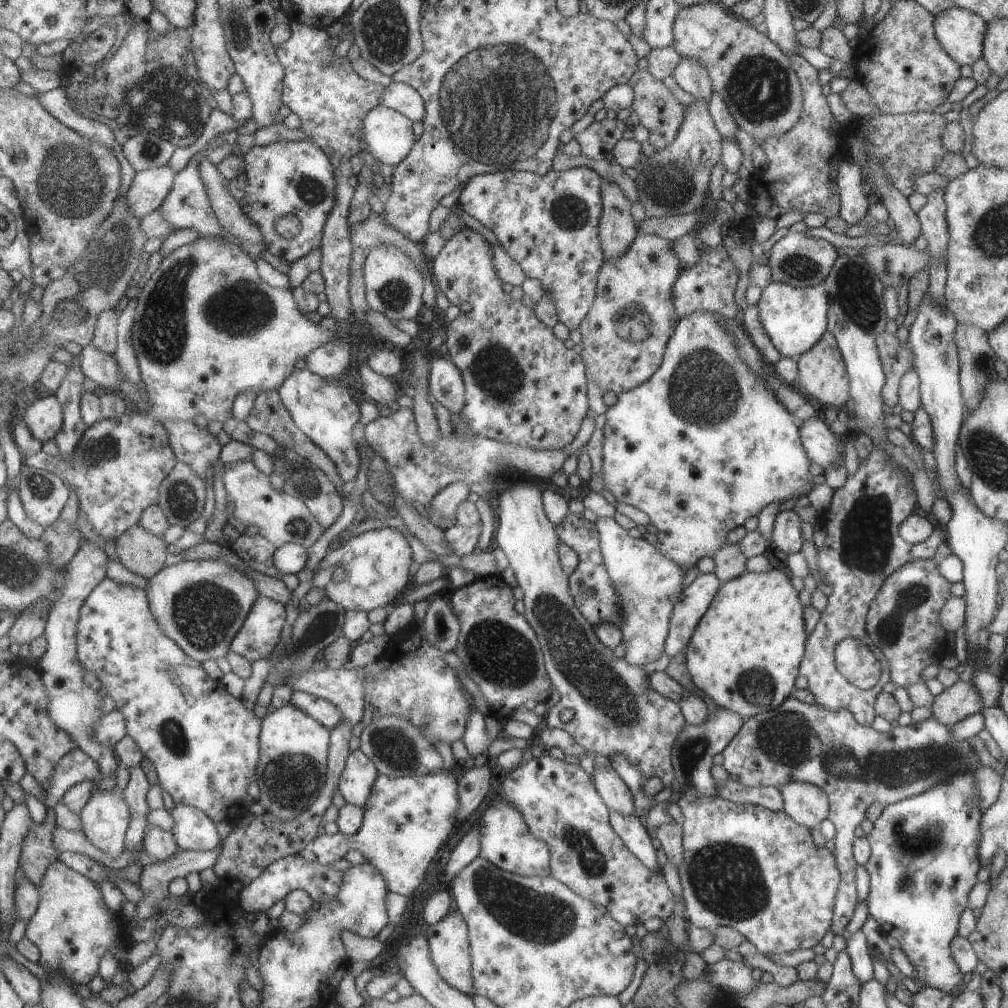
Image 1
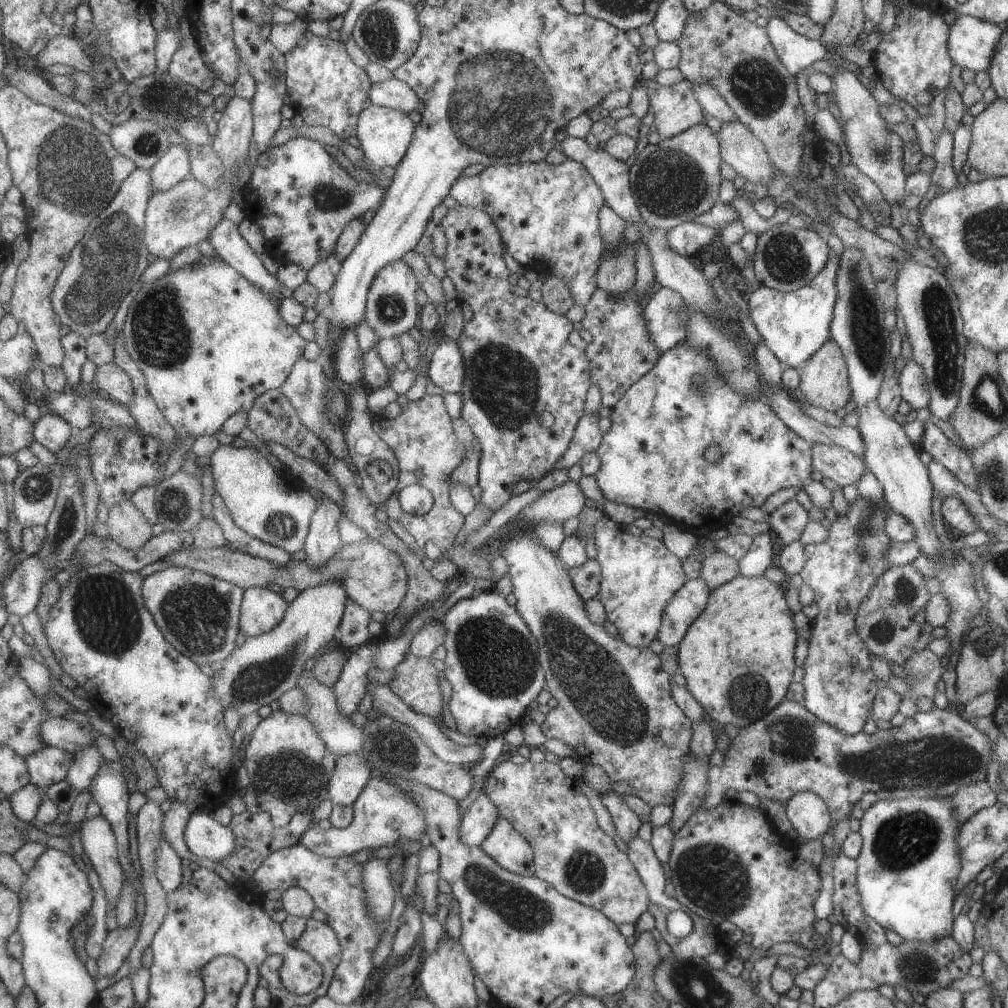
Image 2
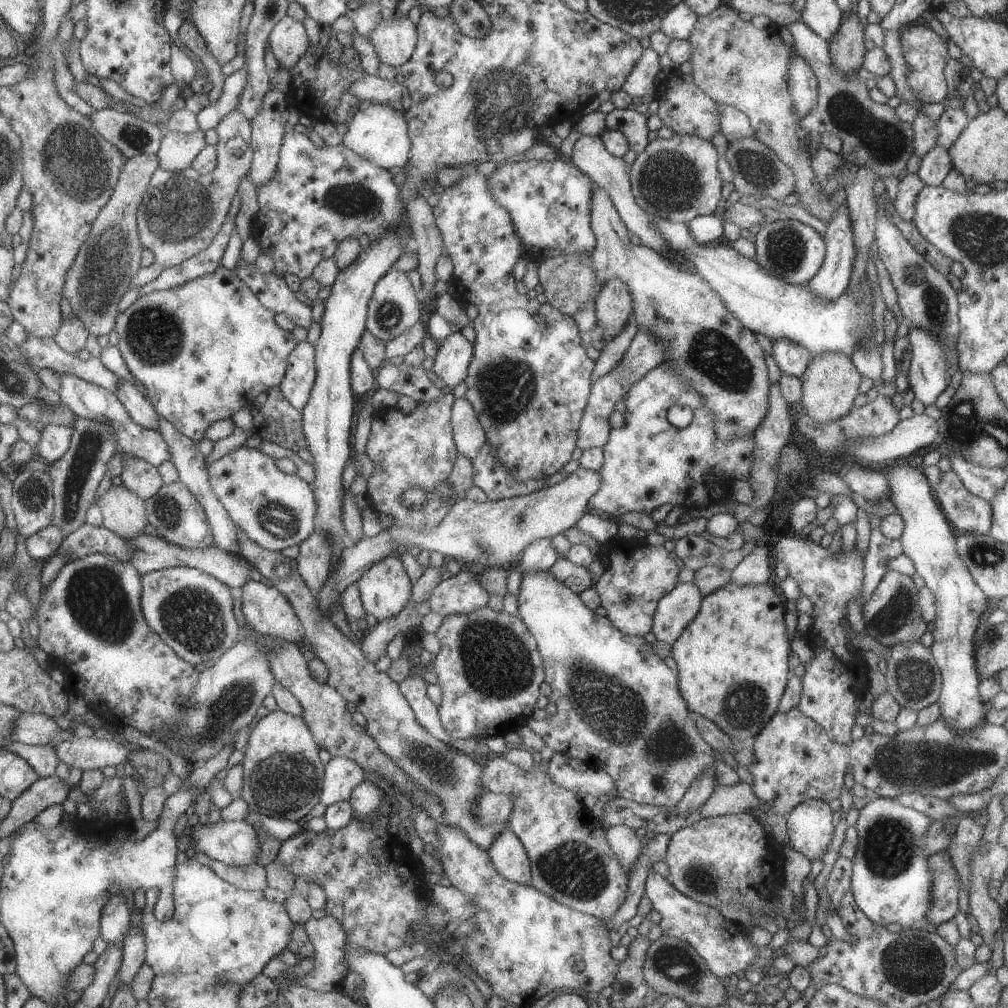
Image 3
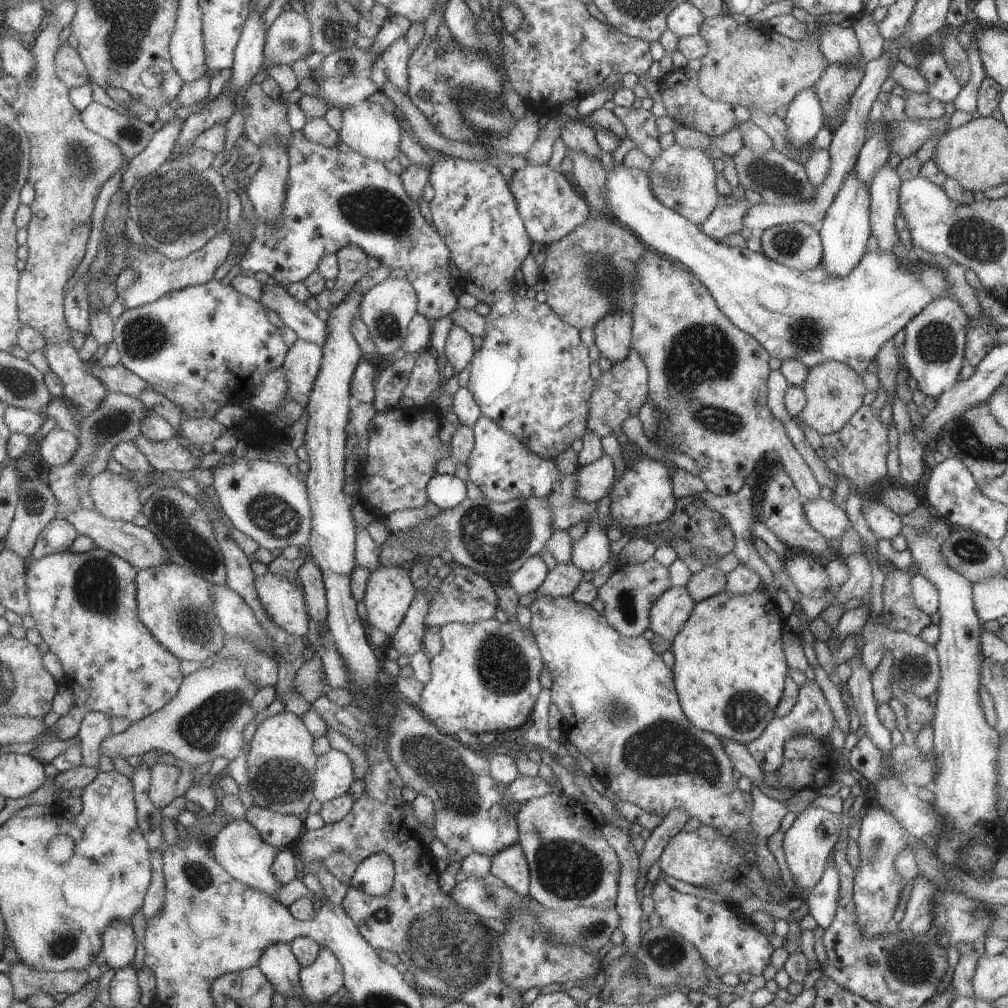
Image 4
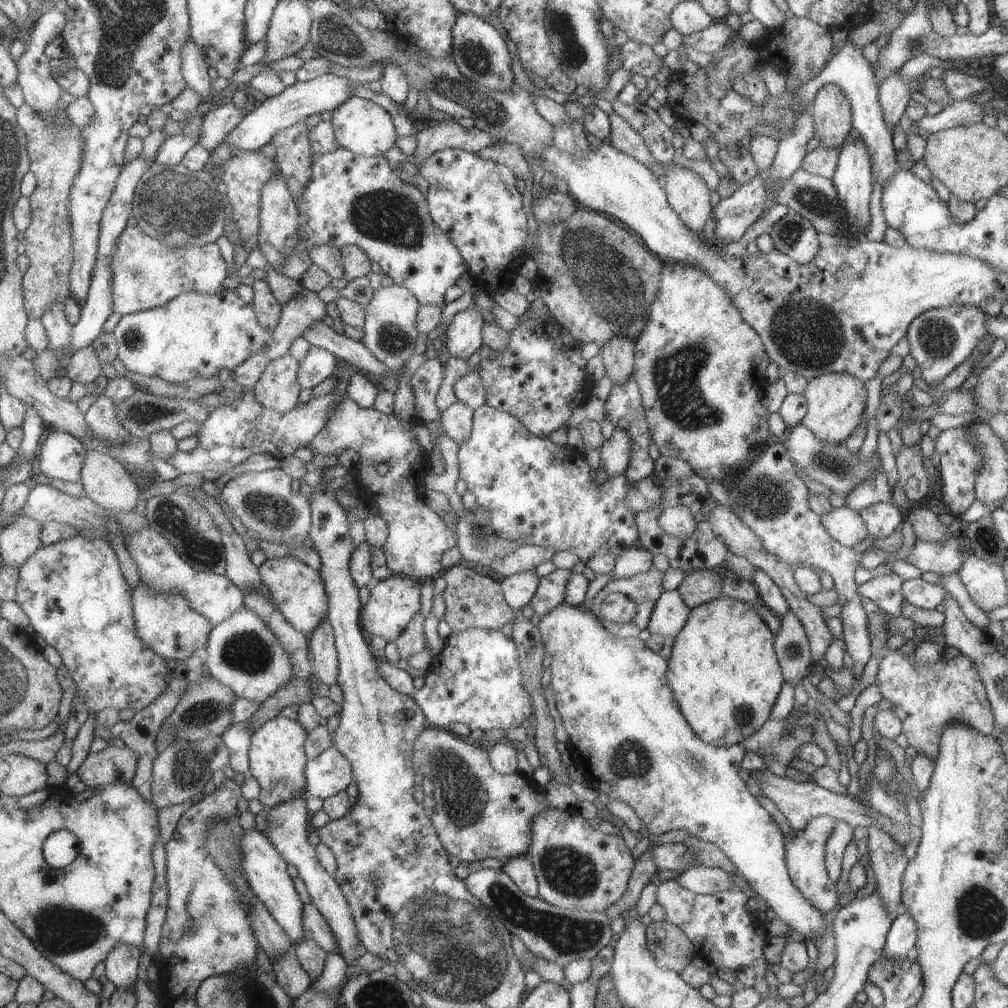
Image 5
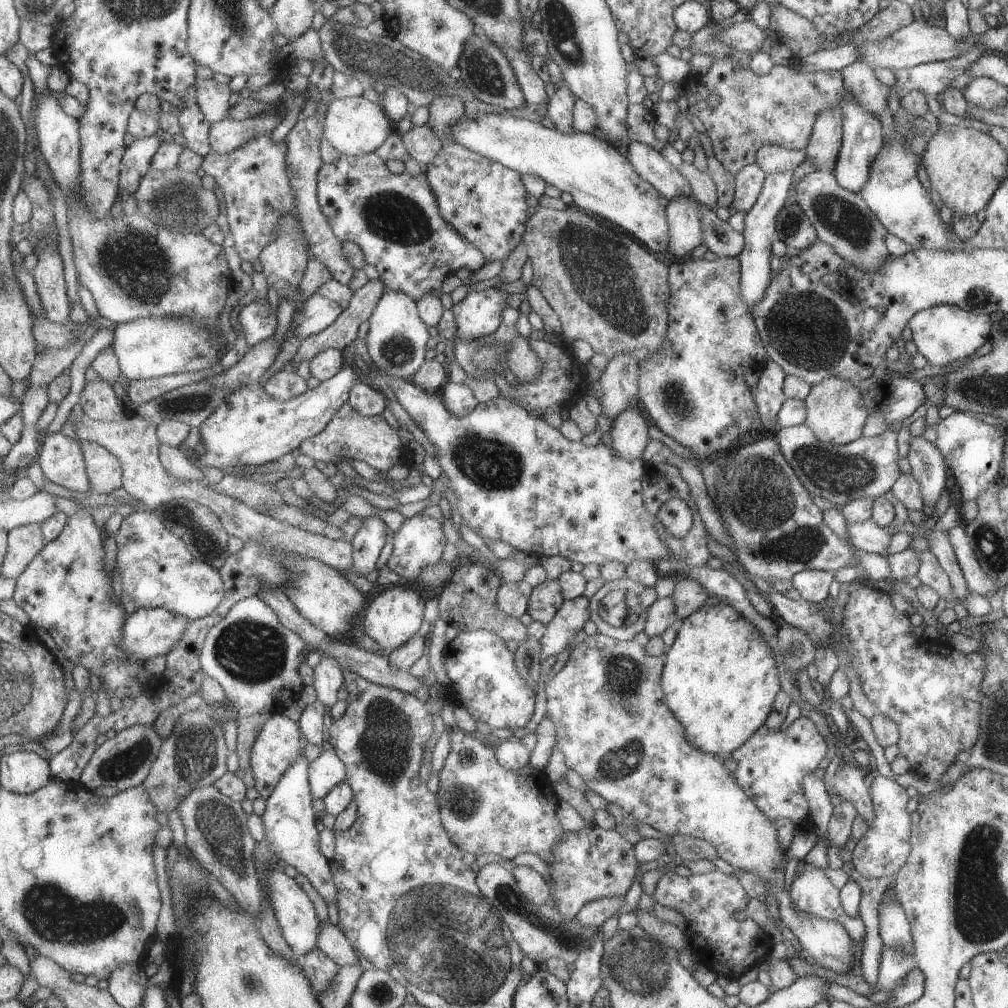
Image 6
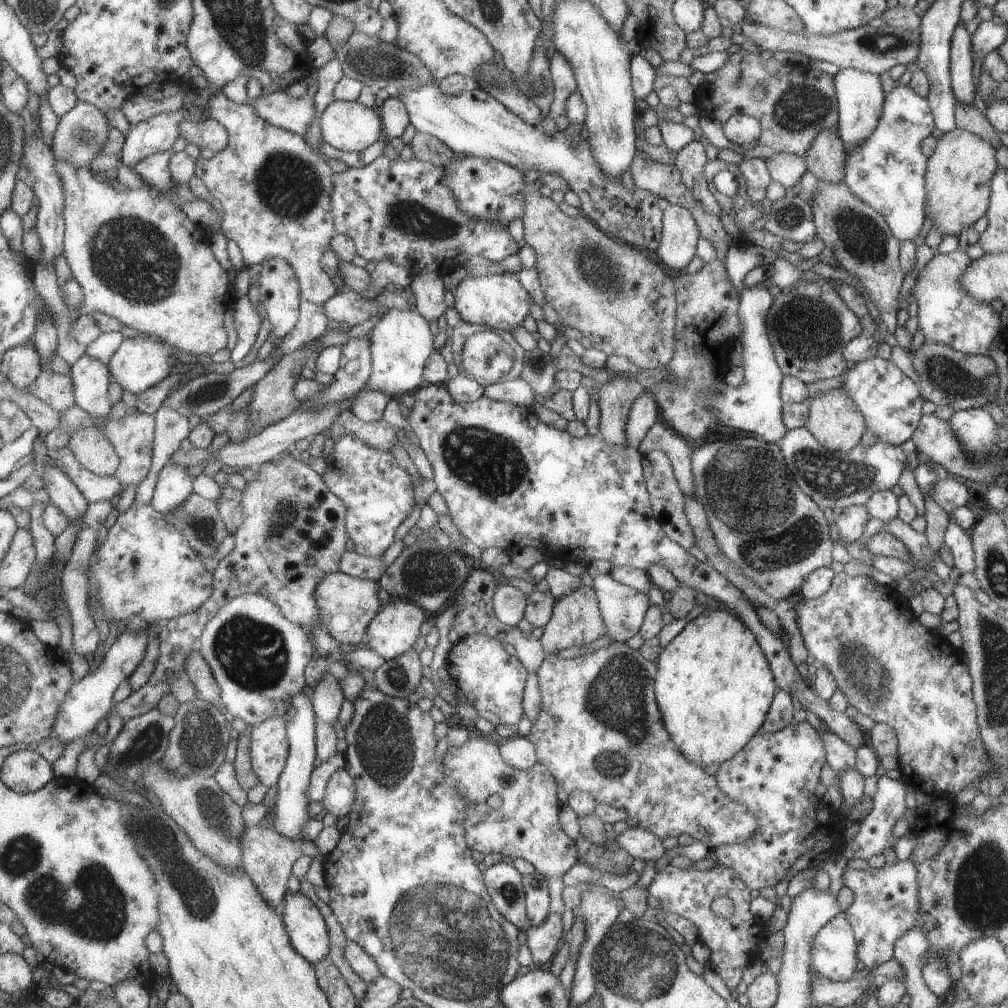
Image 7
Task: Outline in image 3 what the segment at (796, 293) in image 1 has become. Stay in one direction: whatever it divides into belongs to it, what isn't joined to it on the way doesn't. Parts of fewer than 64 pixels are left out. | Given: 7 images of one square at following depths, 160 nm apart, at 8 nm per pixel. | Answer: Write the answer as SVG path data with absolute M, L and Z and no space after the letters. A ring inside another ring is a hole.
M836 206L837 212L826 224L826 231L823 237L825 245L824 261L819 270L806 282L810 292L825 303L833 302L843 291L846 290L853 259L856 257L854 240L846 206ZM778 338L770 341L771 352L782 374L794 377L801 376L807 370L808 362L812 355L807 349L798 344L787 341L786 338Z

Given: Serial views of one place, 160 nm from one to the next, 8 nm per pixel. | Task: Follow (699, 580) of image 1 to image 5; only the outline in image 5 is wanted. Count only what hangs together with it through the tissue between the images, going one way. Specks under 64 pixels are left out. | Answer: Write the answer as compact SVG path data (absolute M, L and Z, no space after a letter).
M677 589L664 590L656 598L646 629L650 634L673 638L685 624L688 610Z

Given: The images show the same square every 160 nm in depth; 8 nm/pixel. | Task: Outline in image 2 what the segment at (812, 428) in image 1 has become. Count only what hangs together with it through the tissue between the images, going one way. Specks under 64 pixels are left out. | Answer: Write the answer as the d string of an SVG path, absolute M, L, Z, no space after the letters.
M817 443L810 445L810 453L813 471L820 472L823 478L829 478L841 488L857 484L866 467L857 455L843 447Z

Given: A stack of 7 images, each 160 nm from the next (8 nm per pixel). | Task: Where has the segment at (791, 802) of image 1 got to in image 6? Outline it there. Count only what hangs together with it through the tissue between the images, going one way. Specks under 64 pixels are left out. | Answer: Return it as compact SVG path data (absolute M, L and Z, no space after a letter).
M803 860L788 891L794 909L825 920L841 922L845 926L843 918L847 918L847 915L842 909L838 888L833 886L824 869Z

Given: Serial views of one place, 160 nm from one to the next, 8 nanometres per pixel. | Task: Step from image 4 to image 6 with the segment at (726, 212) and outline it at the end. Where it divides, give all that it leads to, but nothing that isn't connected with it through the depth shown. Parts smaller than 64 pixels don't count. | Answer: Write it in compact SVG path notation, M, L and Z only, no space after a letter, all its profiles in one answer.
M754 162L745 165L734 174L734 199L731 201L733 212L745 213L753 206L763 186L766 174Z

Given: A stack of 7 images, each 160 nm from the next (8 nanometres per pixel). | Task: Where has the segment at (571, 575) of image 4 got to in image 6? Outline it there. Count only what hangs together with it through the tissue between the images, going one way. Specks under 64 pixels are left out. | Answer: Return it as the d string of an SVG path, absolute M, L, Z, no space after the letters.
M547 580L532 588L528 598L526 613L532 618L546 625L559 610L564 598L561 594L558 580Z

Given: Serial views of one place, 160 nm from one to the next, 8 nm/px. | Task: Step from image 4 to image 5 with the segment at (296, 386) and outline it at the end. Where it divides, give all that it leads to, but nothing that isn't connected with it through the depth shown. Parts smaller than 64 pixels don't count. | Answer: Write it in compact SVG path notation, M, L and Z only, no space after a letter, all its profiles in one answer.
M311 346L305 357L299 361L299 364L299 384L303 389L312 389L317 384L321 384L323 380L334 376L339 360L328 350Z

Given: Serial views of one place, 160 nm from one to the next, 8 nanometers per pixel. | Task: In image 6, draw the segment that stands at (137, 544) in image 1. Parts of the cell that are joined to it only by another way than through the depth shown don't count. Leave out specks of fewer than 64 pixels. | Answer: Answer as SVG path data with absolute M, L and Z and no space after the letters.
M84 440L82 449L88 466L88 477L95 493L111 494L124 486L124 467L107 447Z

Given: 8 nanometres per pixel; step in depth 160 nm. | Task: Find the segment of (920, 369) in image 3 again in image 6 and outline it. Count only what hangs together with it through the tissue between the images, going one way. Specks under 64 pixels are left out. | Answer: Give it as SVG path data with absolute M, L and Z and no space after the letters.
M936 305L913 314L907 326L916 351L926 358L927 364L943 366L969 358L979 346L985 344L990 337L991 322L988 315L976 315L958 306Z

